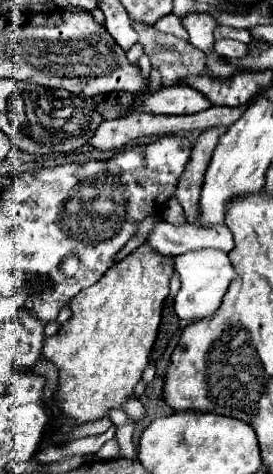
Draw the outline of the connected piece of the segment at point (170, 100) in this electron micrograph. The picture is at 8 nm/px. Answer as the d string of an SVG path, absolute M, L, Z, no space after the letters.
M176 85L168 89L160 89L158 93L148 93L140 103L132 107L142 107L150 113L164 113L164 115L186 115L186 113L200 113L206 111L212 103L194 87L190 85Z

